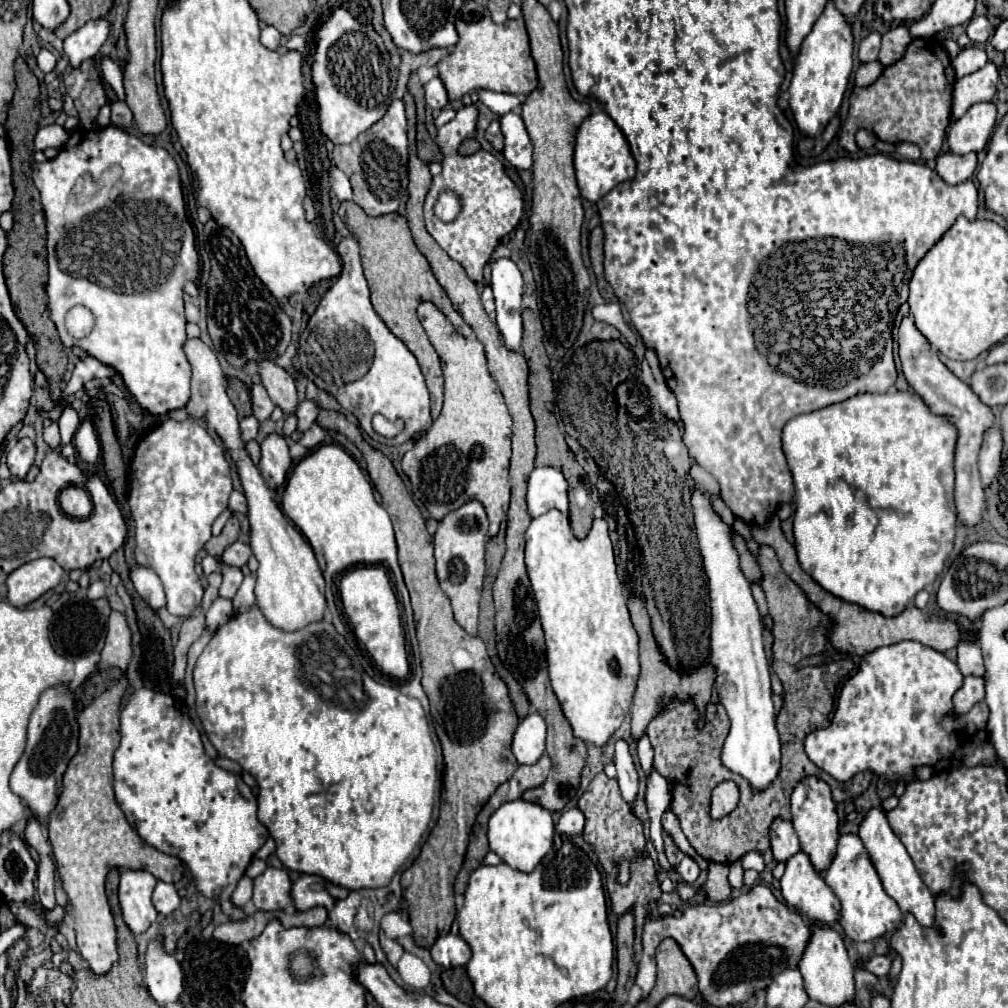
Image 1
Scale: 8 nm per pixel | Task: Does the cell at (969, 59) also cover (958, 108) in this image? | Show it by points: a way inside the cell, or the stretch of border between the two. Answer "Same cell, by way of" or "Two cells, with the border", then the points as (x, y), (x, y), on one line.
Two cells, with the border (956, 79), (961, 79), (963, 76), (968, 76), (973, 74), (973, 72), (977, 72), (977, 70), (981, 70), (981, 68), (987, 65), (988, 61)

